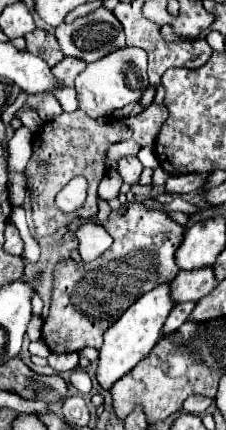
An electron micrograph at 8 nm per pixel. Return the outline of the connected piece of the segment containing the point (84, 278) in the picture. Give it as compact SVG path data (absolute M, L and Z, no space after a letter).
M130 202L126 212L112 212L102 226L114 238L112 246L92 262L60 260L54 268L50 314L42 326L42 338L56 354L80 352L86 346L98 350L104 330L118 320L138 296L178 274L174 254L184 238L184 228L164 212L148 210L142 202Z

